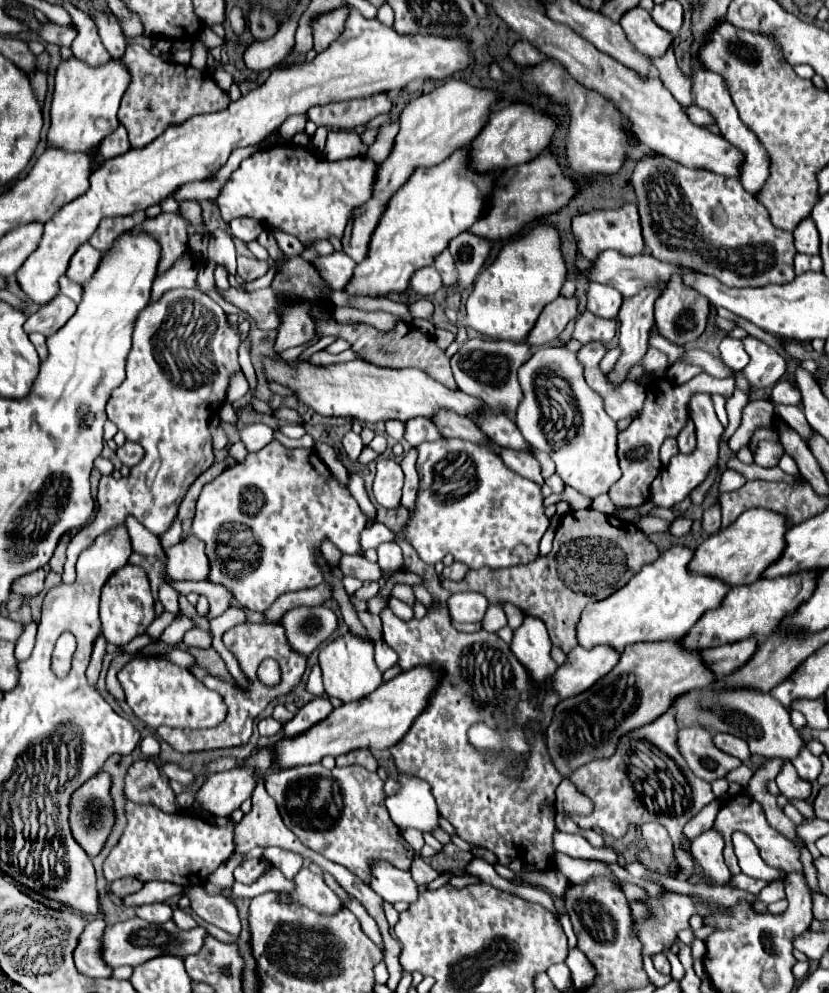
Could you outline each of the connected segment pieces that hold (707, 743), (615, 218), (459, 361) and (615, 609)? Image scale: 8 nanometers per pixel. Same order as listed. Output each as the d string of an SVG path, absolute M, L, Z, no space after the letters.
M681 727L677 733L677 747L689 769L707 783L727 777L729 771L741 765L735 757L719 751L711 741L711 733L703 727Z
M631 203L615 211L591 211L591 213L575 217L573 233L577 239L577 249L589 261L593 261L605 249L615 249L619 253L627 253L629 257L645 251L643 237L641 237L641 225L639 225L639 213L637 213L637 207Z
M475 337L465 341L461 349L451 357L451 369L463 393L483 399L491 409L513 413L523 397L517 381L517 371L525 361L529 361L529 357L531 357L531 347L525 343L517 345L511 341L493 341Z
M675 545L675 547L667 549L665 553L661 553L657 561L645 565L637 575L633 575L633 579L623 589L619 589L617 593L613 593L605 601L597 601L593 605L587 605L583 615L581 615L581 621L577 625L579 645L585 649L591 649L595 645L611 645L617 651L623 651L623 647L639 643L639 641L665 641L665 639L683 637L703 617L705 611L717 609L721 605L723 597L731 589L731 585L725 585L717 577L705 577L699 573L691 573L689 561L693 559L693 555L695 555L693 547Z

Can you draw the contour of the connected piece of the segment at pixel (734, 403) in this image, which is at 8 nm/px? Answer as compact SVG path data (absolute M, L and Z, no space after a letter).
M735 389L735 393L727 399L727 415L729 415L729 427L726 427L721 438L728 441L729 438L737 431L737 427L741 425L741 411L747 405L749 395Z

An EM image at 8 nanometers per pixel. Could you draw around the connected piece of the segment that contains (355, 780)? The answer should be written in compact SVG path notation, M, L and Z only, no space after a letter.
M321 763L279 769L269 773L267 785L275 785L275 801L285 825L297 839L321 853L325 859L347 867L353 875L369 883L369 859L387 859L397 869L409 871L415 851L403 841L401 829L393 825L383 797L383 781L377 773L361 765L335 767L327 771Z

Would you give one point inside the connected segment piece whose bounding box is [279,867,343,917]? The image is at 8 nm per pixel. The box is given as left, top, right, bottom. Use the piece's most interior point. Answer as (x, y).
(310, 890)

